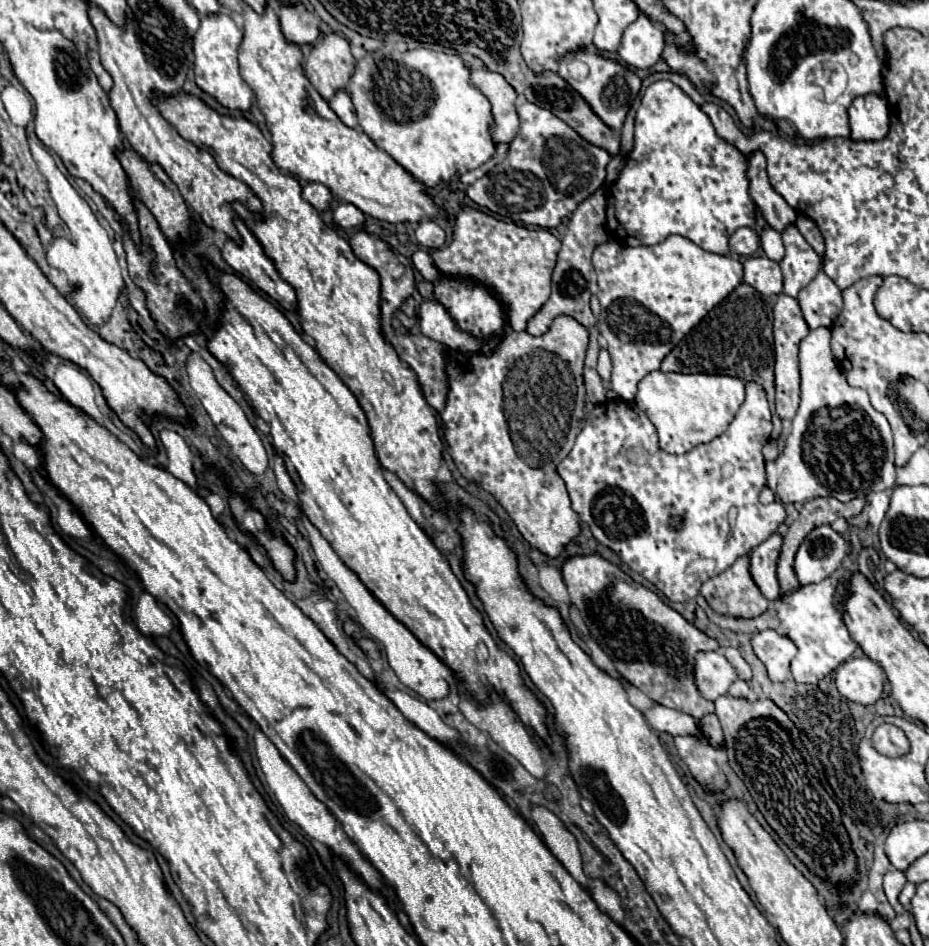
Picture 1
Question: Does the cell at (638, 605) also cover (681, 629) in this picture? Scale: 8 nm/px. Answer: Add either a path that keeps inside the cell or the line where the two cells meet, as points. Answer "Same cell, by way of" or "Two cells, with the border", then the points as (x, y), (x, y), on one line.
Same cell, by way of (658, 618)

